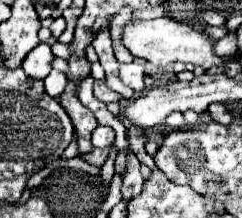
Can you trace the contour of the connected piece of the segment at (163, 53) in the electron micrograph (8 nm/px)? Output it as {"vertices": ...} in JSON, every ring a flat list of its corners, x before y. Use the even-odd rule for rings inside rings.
{"vertices":[[158,17,158,19,130,19,122,31,122,43,126,45,126,49,130,49,130,53,134,57,142,57,146,61,150,61,156,67,166,67,168,63,174,61,182,61,182,63,192,63,192,65,200,65,206,71,212,65,222,65,226,59,214,55,214,39,208,39,204,33,192,29,186,23,178,23,170,17]]}

